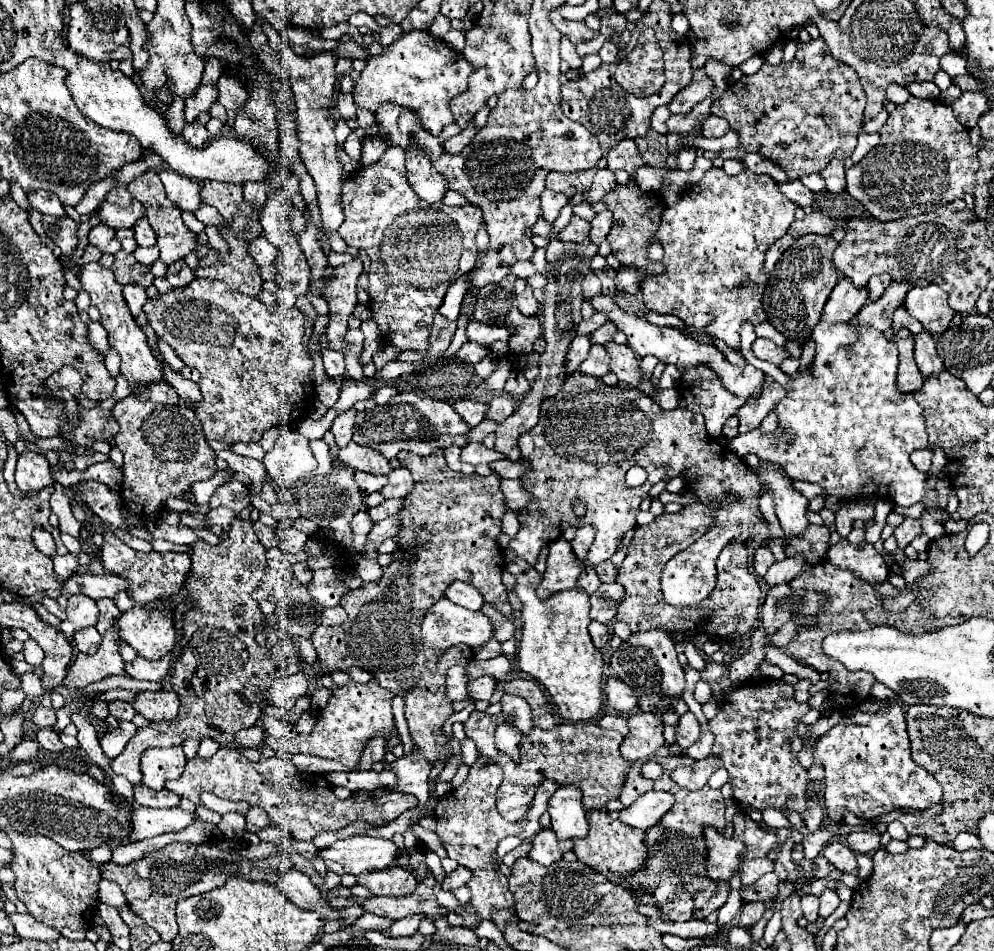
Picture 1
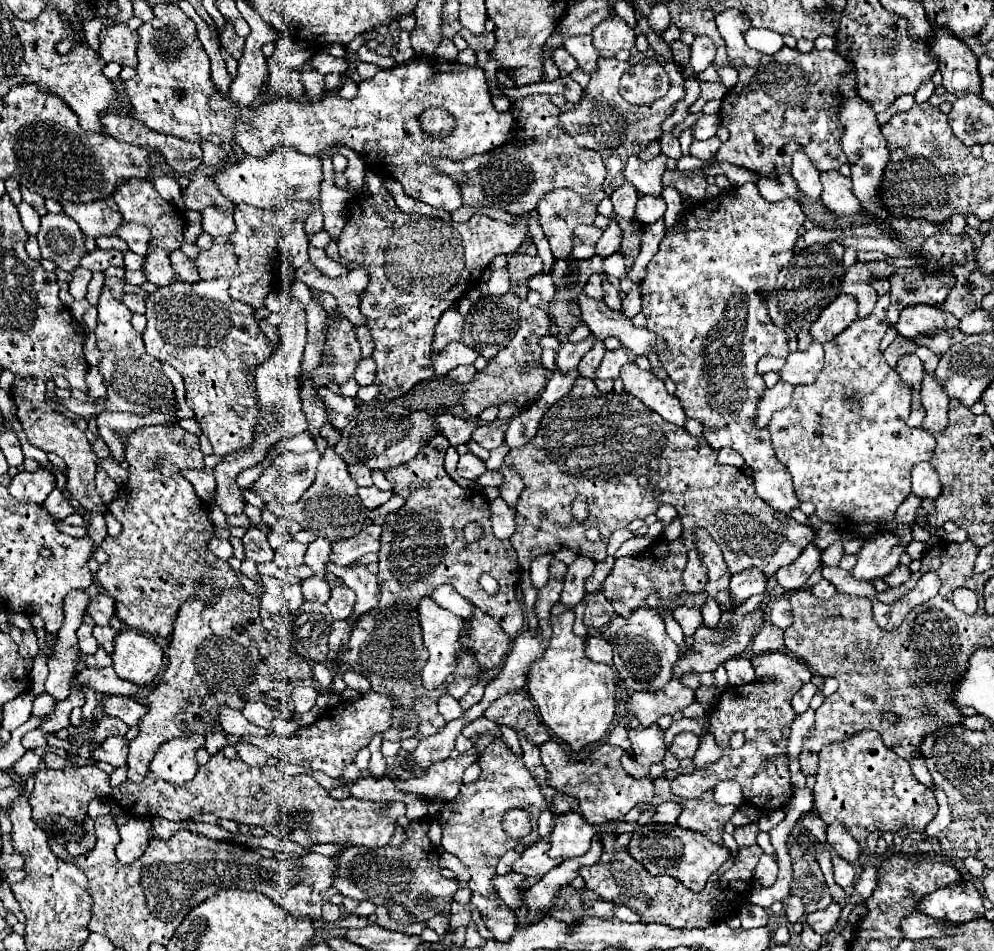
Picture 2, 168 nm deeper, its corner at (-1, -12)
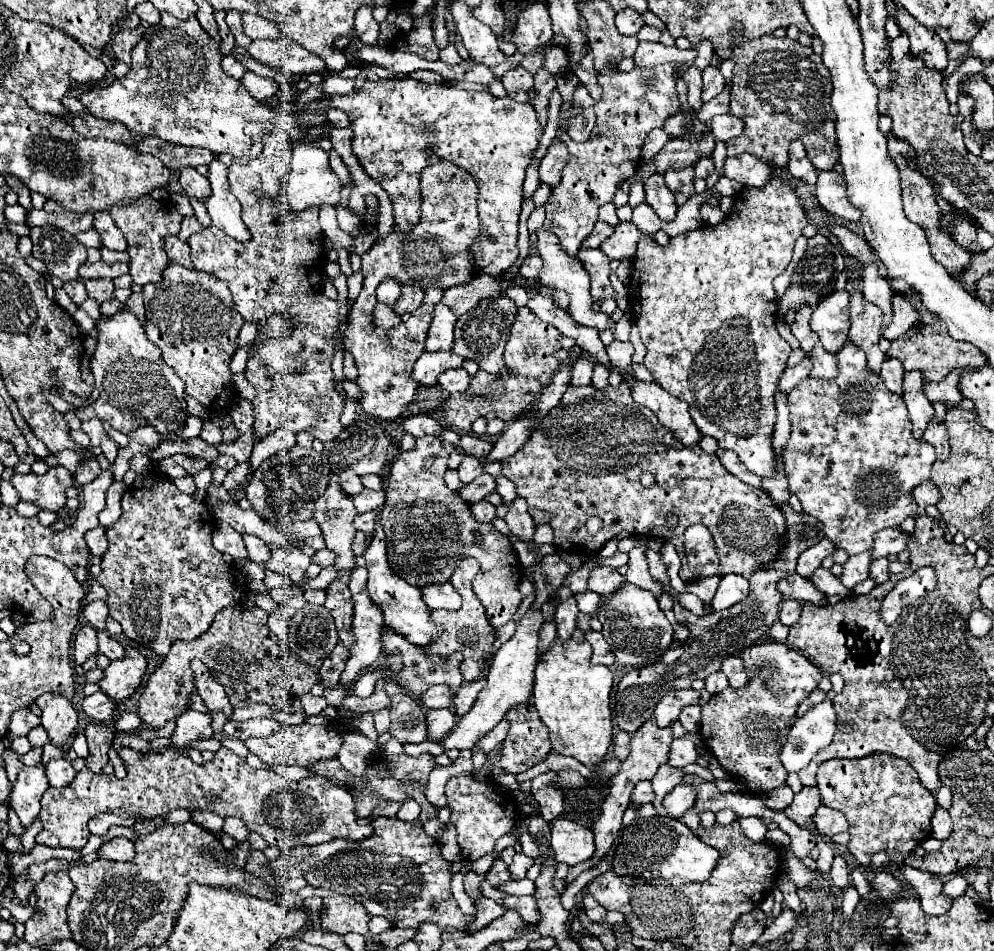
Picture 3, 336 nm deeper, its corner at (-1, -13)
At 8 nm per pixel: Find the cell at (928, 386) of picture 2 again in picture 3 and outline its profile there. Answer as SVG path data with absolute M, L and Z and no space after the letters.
M932 417L932 421L928 423L928 427L924 431L924 441L934 445L938 459L948 457L950 445L948 445L948 429L946 429L944 421L938 421L936 417Z

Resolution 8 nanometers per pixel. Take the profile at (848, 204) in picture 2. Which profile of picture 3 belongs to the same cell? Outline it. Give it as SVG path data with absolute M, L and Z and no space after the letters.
M818 171L816 183L816 197L818 203L832 215L838 215L848 221L858 221L860 211L854 209L846 197L844 177L838 171Z

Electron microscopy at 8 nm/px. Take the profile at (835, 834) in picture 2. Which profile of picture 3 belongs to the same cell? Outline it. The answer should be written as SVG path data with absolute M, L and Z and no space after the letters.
M820 805L820 809L816 811L814 825L820 831L820 835L824 835L826 839L830 839L830 837L834 837L838 833L844 833L850 827L848 821L846 821L846 817L844 817L844 813L828 809L826 805Z

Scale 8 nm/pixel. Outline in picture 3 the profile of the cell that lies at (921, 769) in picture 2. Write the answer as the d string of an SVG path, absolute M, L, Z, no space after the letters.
M936 803L936 811L932 815L932 837L936 839L946 839L952 831L952 819L948 815L948 811Z

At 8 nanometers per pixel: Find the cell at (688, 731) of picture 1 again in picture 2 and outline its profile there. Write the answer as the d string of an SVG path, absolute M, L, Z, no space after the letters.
M680 732L674 742L670 744L670 752L678 758L678 760L684 760L684 758L692 758L696 754L700 746L700 738L692 732Z

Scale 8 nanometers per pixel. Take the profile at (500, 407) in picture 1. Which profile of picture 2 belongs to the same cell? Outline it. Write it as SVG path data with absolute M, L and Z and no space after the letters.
M478 426L476 432L472 434L472 440L476 440L480 446L484 446L486 450L494 450L504 442L504 432L494 428L494 426Z

